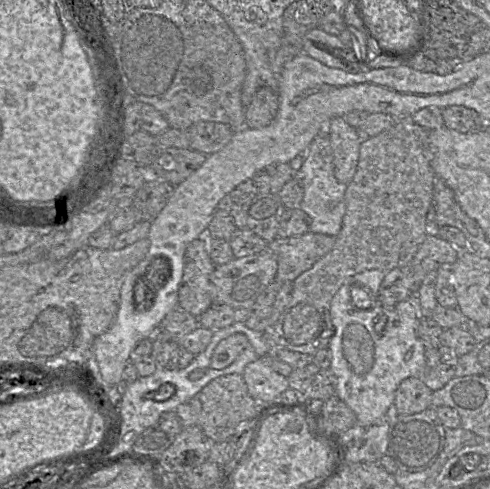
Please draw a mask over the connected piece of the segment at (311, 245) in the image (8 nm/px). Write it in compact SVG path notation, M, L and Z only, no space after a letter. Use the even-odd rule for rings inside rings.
M310 231L301 236L276 237L267 246L277 260L275 281L293 282L325 256L333 248L334 243L334 236Z

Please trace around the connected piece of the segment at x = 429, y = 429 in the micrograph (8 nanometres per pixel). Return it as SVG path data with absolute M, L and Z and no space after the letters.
M429 407L410 415L394 414L392 409L388 418L390 431L387 455L396 462L399 471L421 472L429 468L439 457L445 445L446 428L439 419L436 408Z

